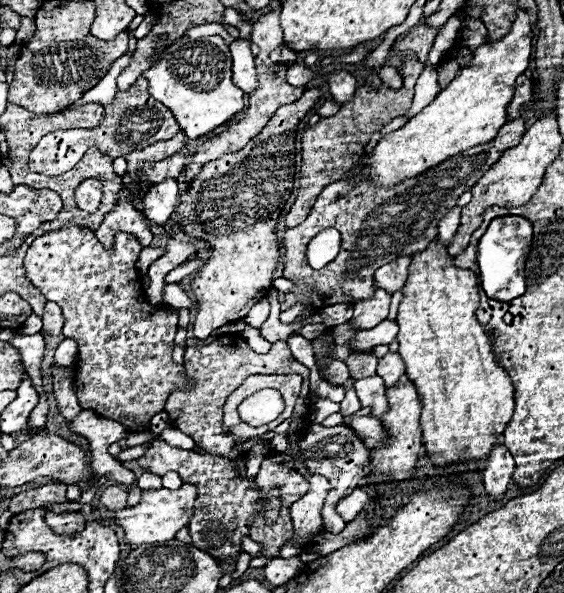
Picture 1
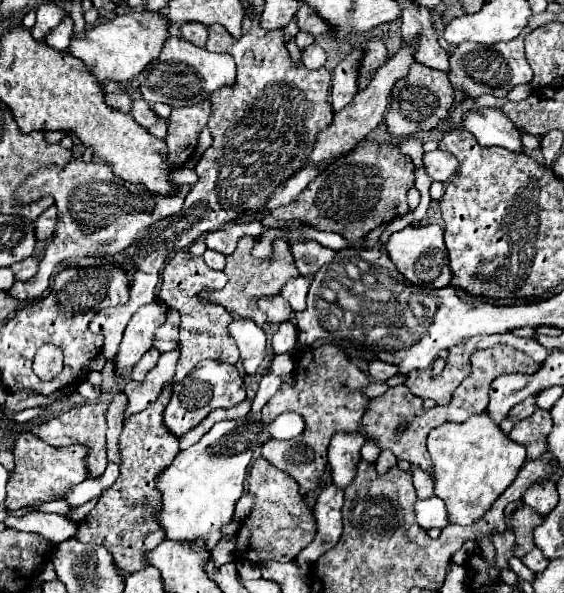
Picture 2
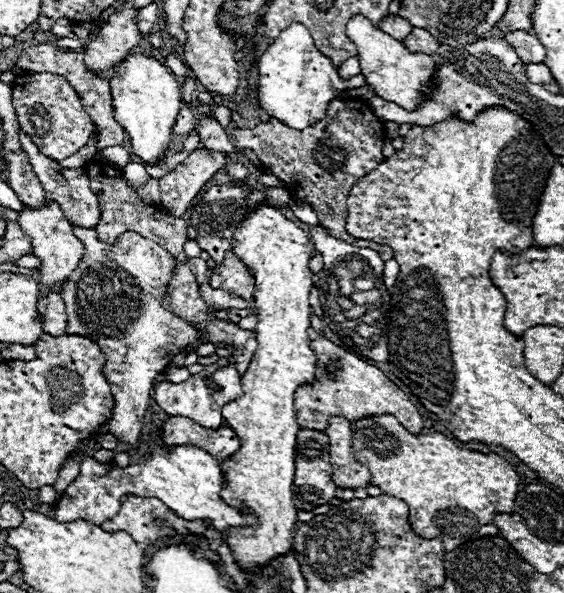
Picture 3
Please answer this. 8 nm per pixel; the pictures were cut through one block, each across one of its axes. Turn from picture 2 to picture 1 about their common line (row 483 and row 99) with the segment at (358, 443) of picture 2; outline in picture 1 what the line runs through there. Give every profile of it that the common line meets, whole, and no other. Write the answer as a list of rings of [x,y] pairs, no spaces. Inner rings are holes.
[[[335,71],[330,73],[330,92],[334,96],[334,102],[338,104],[344,104],[344,102],[350,102],[350,98],[354,96],[354,90],[358,88],[358,80],[352,72],[347,71]]]

